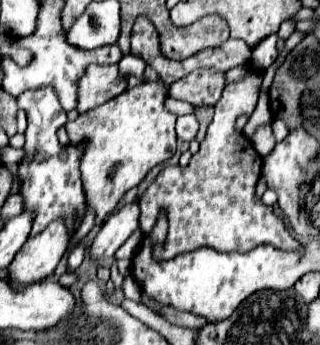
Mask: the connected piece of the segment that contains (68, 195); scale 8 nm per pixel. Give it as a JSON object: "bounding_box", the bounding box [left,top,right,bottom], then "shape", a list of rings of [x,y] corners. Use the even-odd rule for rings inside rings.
{"bounding_box":[17,87,85,237],"shape":[[[53,87],[25,91],[17,97],[17,105],[25,109],[29,121],[25,131],[25,147],[23,147],[27,157],[18,166],[19,195],[23,197],[23,211],[31,211],[35,215],[29,237],[37,235],[57,219],[61,219],[69,229],[69,233],[73,235],[77,223],[83,221],[85,217],[85,191],[79,170],[85,143],[77,146],[68,144],[66,147],[59,143],[57,129],[67,123],[67,117],[65,117],[65,109],[59,105]]]}

